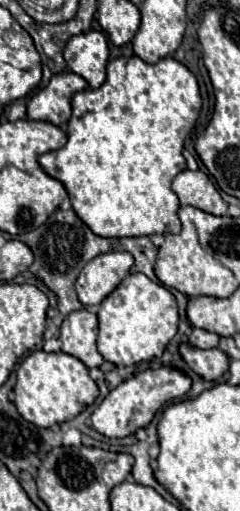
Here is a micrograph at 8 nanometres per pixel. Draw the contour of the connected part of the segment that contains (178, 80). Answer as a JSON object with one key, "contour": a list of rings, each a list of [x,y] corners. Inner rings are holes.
{"contour":[[[137,55],[131,57],[117,57],[111,59],[107,65],[107,79],[101,87],[97,89],[83,89],[73,97],[73,115],[67,123],[67,143],[51,153],[45,153],[39,157],[41,167],[55,177],[57,181],[61,181],[69,193],[69,199],[73,203],[75,213],[89,225],[89,229],[93,233],[97,233],[99,237],[141,237],[141,235],[153,235],[153,233],[179,233],[181,231],[181,221],[177,217],[177,209],[179,209],[179,199],[171,189],[171,181],[173,177],[185,169],[185,157],[183,157],[183,141],[185,137],[191,133],[195,121],[199,119],[199,111],[201,111],[201,95],[199,95],[199,85],[195,75],[177,59],[173,57],[163,57],[157,63],[145,63],[143,59],[139,59]]]}

